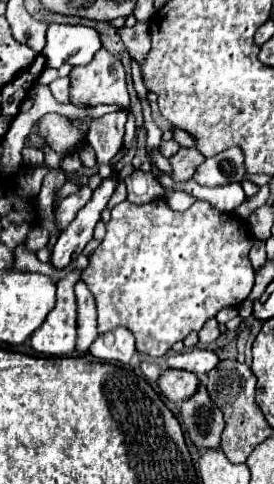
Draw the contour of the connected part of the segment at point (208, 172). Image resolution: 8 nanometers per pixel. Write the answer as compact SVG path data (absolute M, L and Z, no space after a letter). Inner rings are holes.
M226 148L220 154L206 158L206 162L196 170L194 180L202 186L224 186L242 182L244 176L244 152L240 148Z

